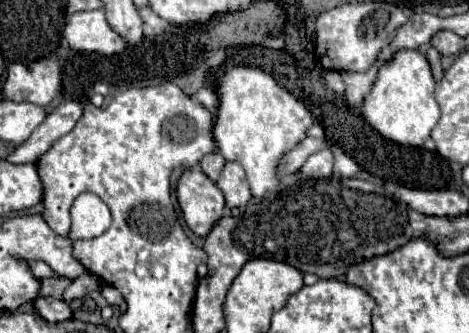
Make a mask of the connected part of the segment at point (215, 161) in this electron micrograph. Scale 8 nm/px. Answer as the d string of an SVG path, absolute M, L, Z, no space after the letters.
M209 153L201 159L201 169L211 181L219 179L219 175L223 171L223 165L225 165L225 159L223 159L221 153Z

